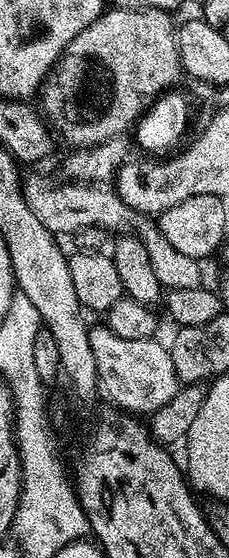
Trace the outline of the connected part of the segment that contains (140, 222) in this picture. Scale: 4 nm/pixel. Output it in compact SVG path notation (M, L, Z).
M31 174L28 177L26 175L22 185L23 196L29 203L30 210L41 219L45 228L56 236L62 234L73 236L76 232L87 228L104 228L108 232L114 230L128 232L138 237L145 246L152 269L156 272L159 284L165 290L193 288L204 283L204 265L200 261L189 258L187 254L178 253L161 234L158 221L148 213L135 211L127 206L114 189L76 182L63 182L63 185L58 186L57 183L48 182L39 174Z

